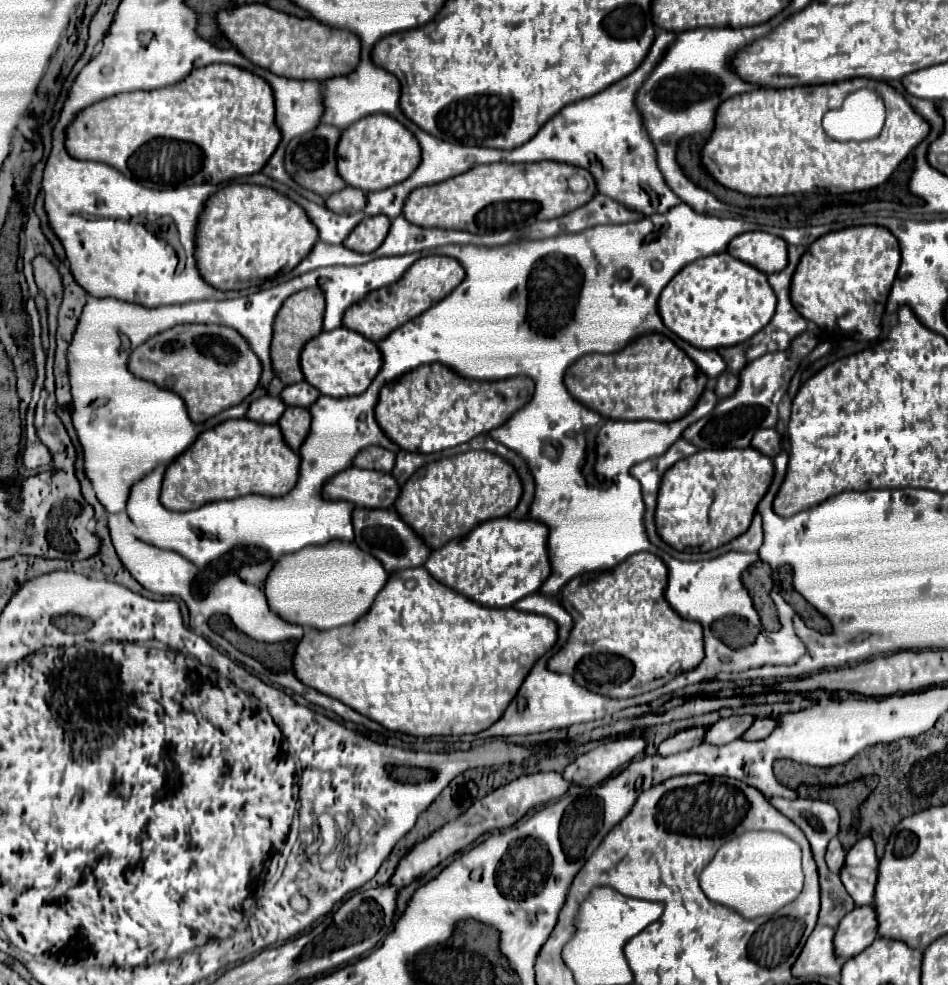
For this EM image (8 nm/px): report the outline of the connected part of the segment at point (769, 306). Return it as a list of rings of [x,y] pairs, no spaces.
[[[724,252],[724,254],[698,258],[696,262],[684,266],[674,276],[674,280],[668,282],[668,286],[662,290],[658,310],[666,328],[672,330],[682,340],[686,340],[688,344],[696,348],[724,348],[724,346],[736,346],[740,342],[750,340],[756,332],[760,332],[772,320],[776,312],[776,294],[770,288],[768,276],[764,272]]]

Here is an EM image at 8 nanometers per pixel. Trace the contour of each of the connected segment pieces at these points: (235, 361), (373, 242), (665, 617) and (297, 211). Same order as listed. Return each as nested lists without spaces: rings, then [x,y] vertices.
[[[180,324],[164,330],[132,352],[128,368],[134,376],[176,392],[186,402],[194,422],[206,422],[238,406],[254,392],[262,376],[262,364],[248,340],[234,328],[220,324]]]
[[[366,216],[352,230],[352,236],[348,236],[344,240],[344,244],[354,252],[370,254],[376,248],[380,248],[380,244],[388,236],[388,230],[390,230],[390,218],[388,216]]]
[[[650,552],[634,554],[612,570],[588,572],[572,578],[562,590],[562,606],[572,614],[574,630],[562,652],[558,650],[548,660],[548,668],[570,674],[578,684],[608,698],[632,698],[656,690],[678,674],[696,668],[704,660],[702,626],[694,620],[682,618],[672,610],[664,596],[666,582],[666,564]]]
[[[228,184],[210,196],[202,216],[200,216],[200,232],[198,232],[198,248],[196,258],[200,266],[202,278],[218,290],[238,290],[252,286],[250,282],[272,278],[282,268],[294,270],[306,256],[312,252],[318,242],[318,228],[308,218],[306,210],[276,192],[268,186],[256,184]]]

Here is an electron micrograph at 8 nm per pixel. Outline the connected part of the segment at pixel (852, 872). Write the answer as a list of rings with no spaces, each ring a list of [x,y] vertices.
[[[860,838],[846,856],[846,864],[840,872],[842,884],[854,898],[856,906],[870,904],[876,892],[876,874],[880,858],[876,854],[876,844],[870,838]]]

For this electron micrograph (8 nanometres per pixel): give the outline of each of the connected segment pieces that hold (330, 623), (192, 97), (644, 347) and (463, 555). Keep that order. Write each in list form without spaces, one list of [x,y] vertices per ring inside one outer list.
[[[330,542],[320,548],[302,548],[294,554],[282,556],[268,574],[264,594],[272,610],[284,620],[330,630],[364,616],[386,580],[386,570],[372,554],[356,548],[356,544]]]
[[[212,64],[198,68],[186,80],[150,92],[128,92],[88,106],[66,130],[66,148],[76,160],[94,160],[118,168],[148,188],[174,188],[186,184],[222,184],[232,178],[260,172],[282,140],[274,118],[274,92],[270,84],[238,66]]]
[[[646,334],[616,354],[580,358],[566,370],[564,384],[578,402],[610,420],[674,422],[692,412],[706,390],[708,376],[670,338]]]
[[[494,518],[478,524],[472,532],[468,532],[462,538],[450,540],[446,546],[432,550],[432,556],[424,564],[426,570],[444,586],[464,594],[466,598],[490,606],[490,608],[508,608],[514,606],[518,600],[524,596],[530,596],[540,590],[540,586],[548,580],[552,568],[550,568],[550,558],[548,558],[548,526],[544,522],[532,520],[532,518]]]

